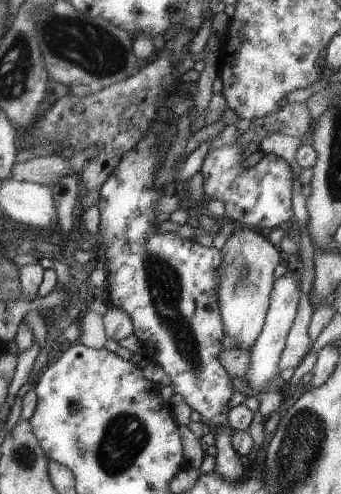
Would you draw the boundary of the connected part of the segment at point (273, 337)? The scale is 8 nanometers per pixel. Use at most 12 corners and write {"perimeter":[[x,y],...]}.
{"perimeter":[[298,270],[274,280],[243,377],[267,393],[296,316]]}

